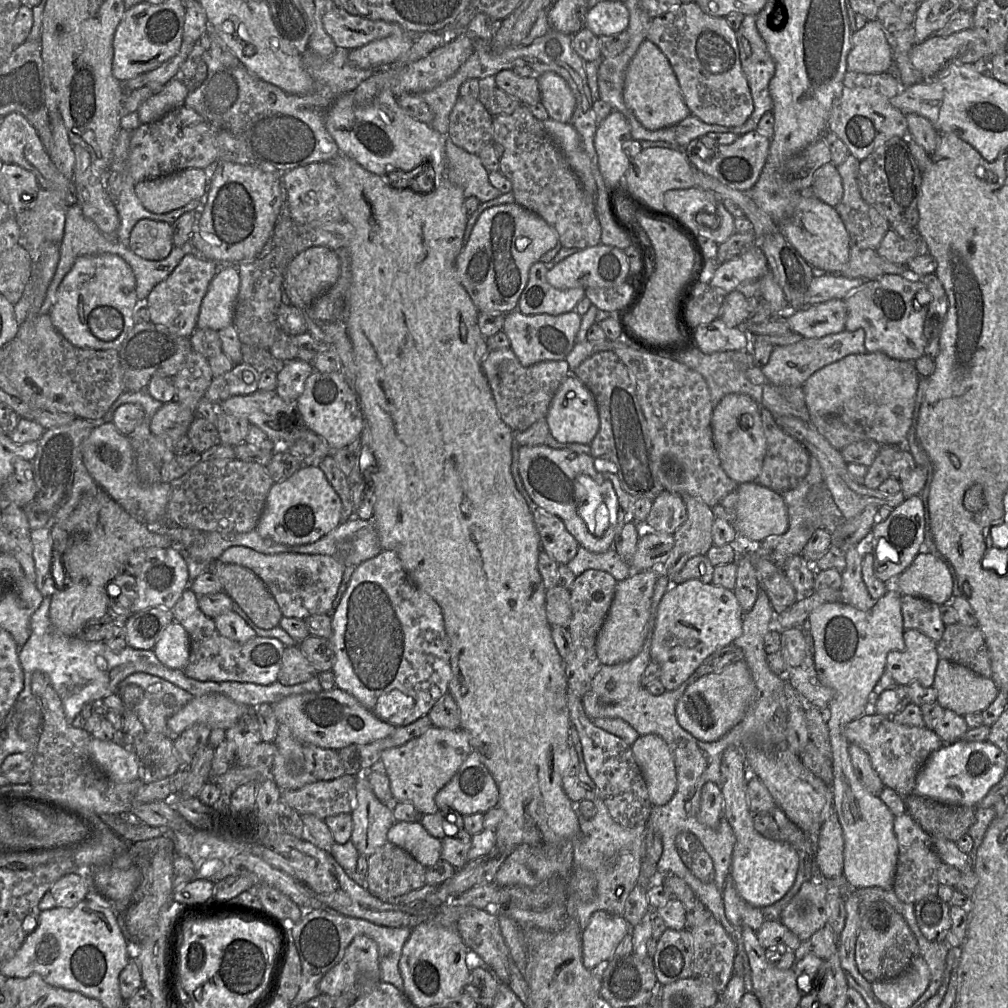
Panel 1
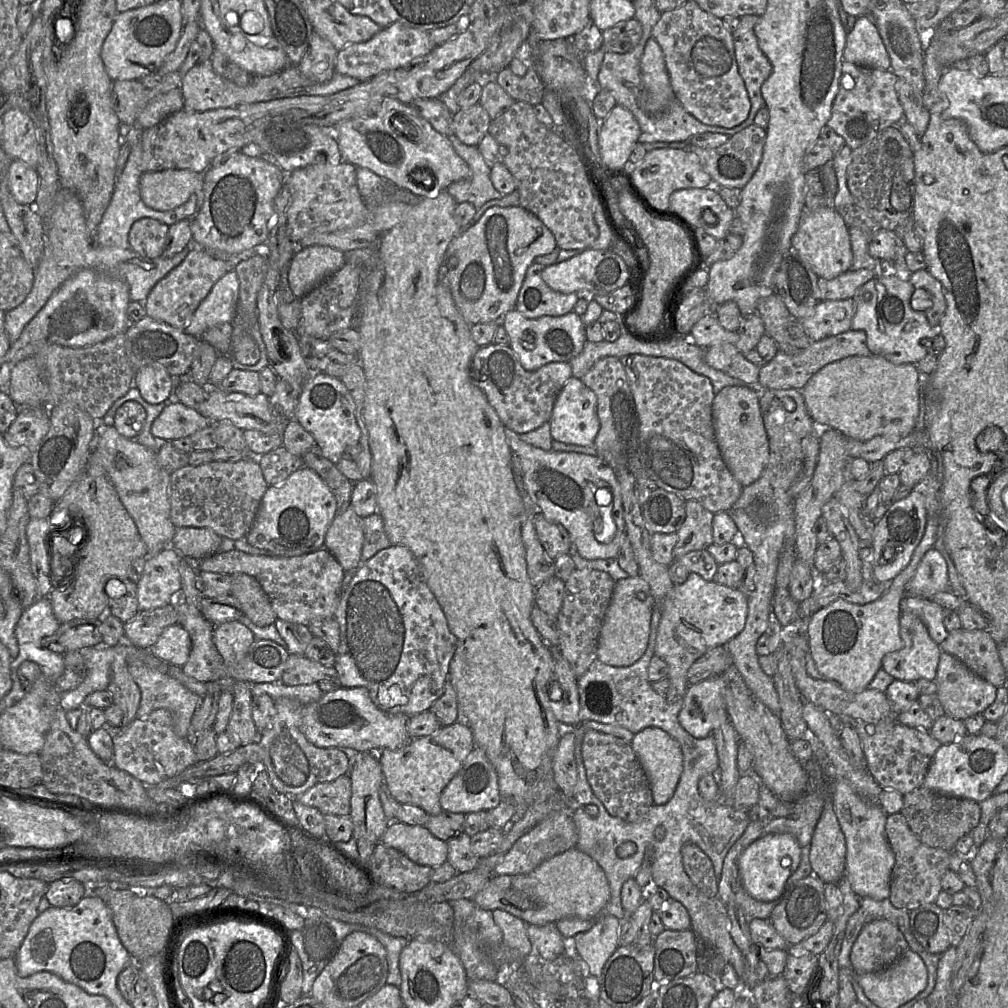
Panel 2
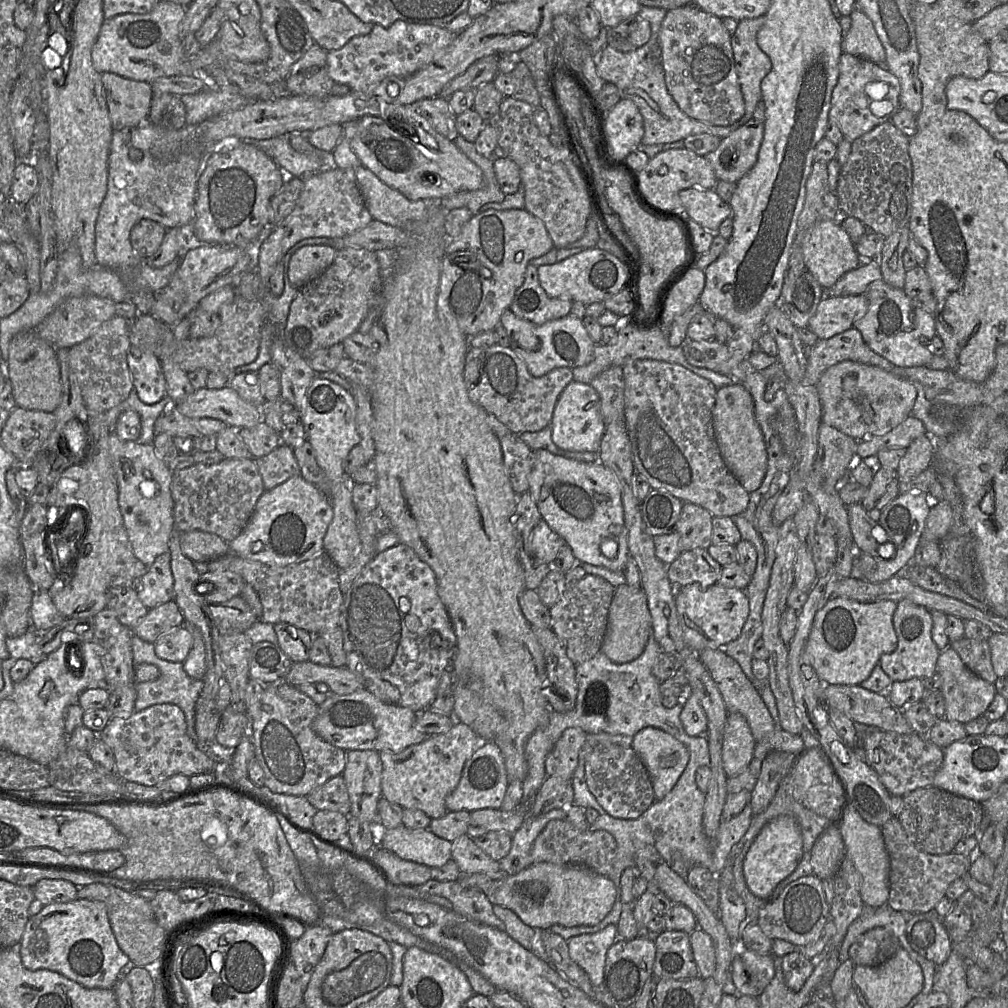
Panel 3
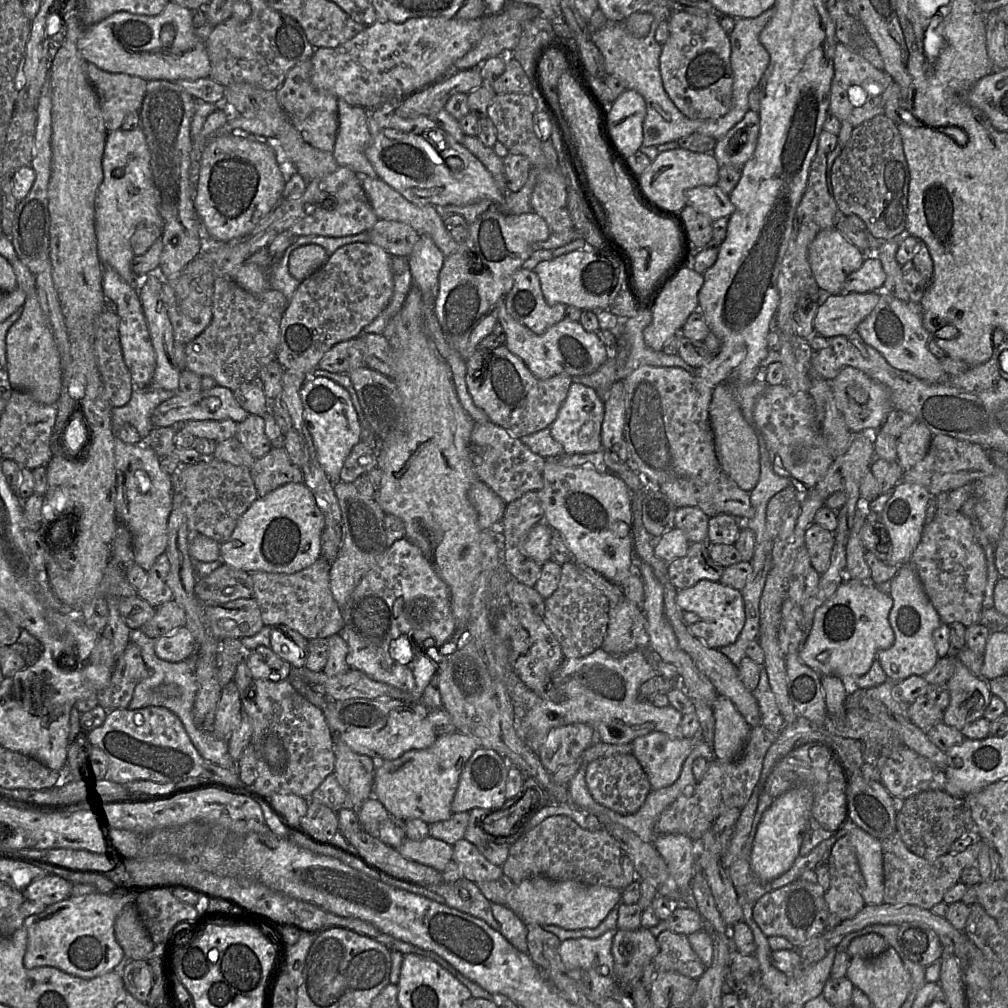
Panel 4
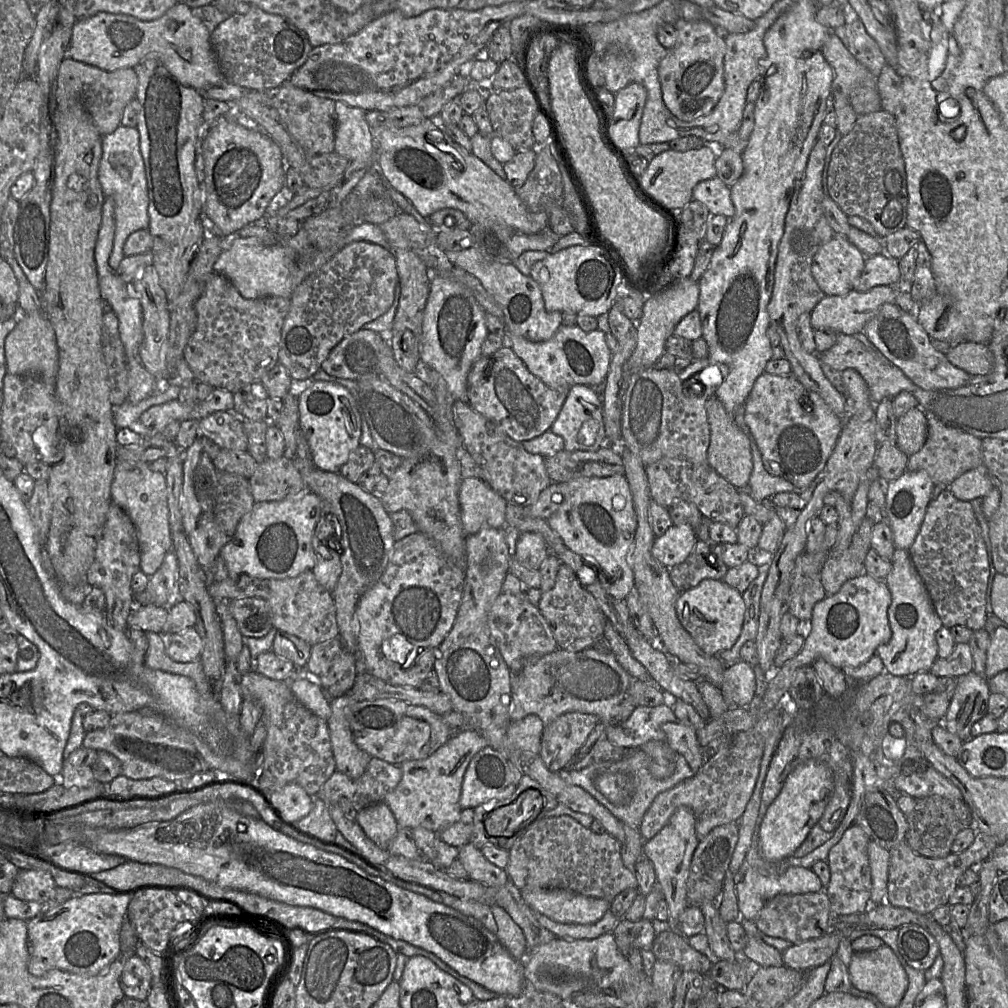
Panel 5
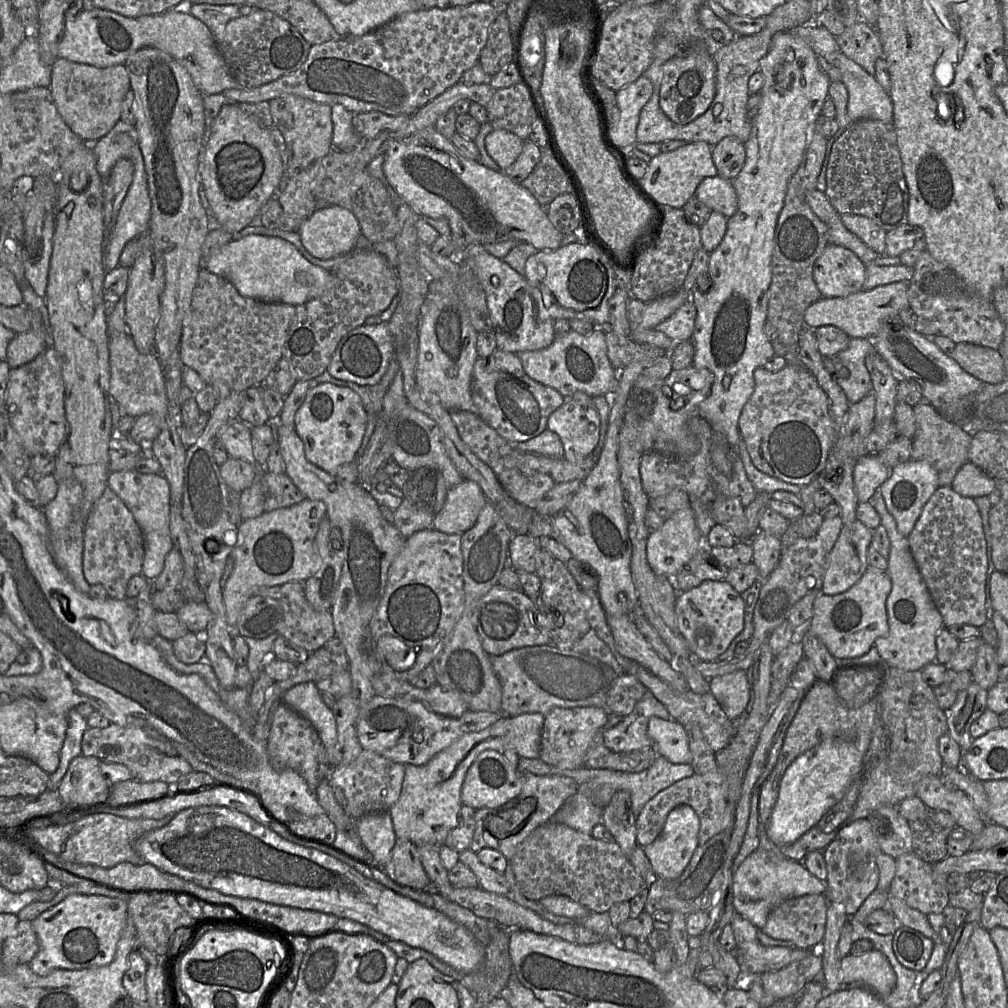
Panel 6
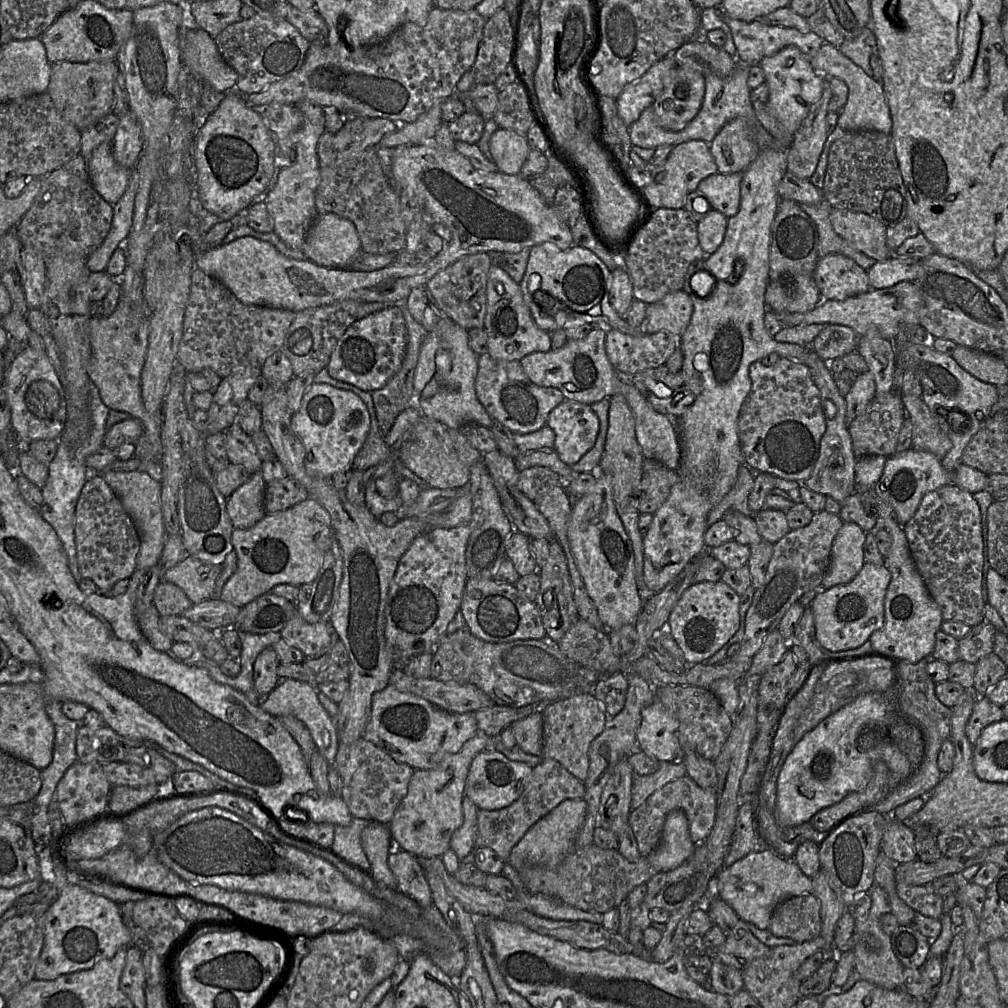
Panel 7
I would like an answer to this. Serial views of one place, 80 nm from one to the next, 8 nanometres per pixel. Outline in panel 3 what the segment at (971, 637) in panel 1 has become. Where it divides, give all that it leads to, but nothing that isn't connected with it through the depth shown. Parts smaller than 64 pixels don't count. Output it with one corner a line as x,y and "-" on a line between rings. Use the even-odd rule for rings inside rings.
963,637
950,643
950,647
959,655
962,662
977,676
994,685
995,674
988,640

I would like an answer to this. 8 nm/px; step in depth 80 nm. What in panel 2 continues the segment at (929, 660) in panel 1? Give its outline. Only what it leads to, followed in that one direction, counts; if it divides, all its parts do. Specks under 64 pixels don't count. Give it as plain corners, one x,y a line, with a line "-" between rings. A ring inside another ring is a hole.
903,613
900,616
899,634
903,647
886,654
882,659
882,668
895,680
935,680
942,651
930,637
925,624
917,616

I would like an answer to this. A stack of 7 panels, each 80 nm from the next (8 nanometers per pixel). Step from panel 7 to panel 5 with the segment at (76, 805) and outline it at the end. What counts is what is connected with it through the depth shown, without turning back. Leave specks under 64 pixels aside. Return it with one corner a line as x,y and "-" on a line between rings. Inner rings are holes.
81,746
73,751
67,759
64,760
61,774
66,789
73,787
88,787
96,779
94,775
94,764
97,760
97,751

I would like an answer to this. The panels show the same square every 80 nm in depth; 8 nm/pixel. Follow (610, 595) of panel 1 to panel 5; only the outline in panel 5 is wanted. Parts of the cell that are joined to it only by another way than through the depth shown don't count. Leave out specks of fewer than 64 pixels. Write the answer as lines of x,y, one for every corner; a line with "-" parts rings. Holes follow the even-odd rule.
564,563
559,566
553,588
540,593
537,607
548,622
558,649
578,652
591,648
604,639
606,616
593,595
580,584
574,572

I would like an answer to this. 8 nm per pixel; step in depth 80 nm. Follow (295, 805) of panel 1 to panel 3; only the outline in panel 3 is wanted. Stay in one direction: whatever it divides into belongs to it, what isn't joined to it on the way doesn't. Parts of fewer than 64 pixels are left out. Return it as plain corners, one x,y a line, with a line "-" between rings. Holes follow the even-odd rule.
342,775
330,778
306,796
317,810
327,810
349,815
350,800

